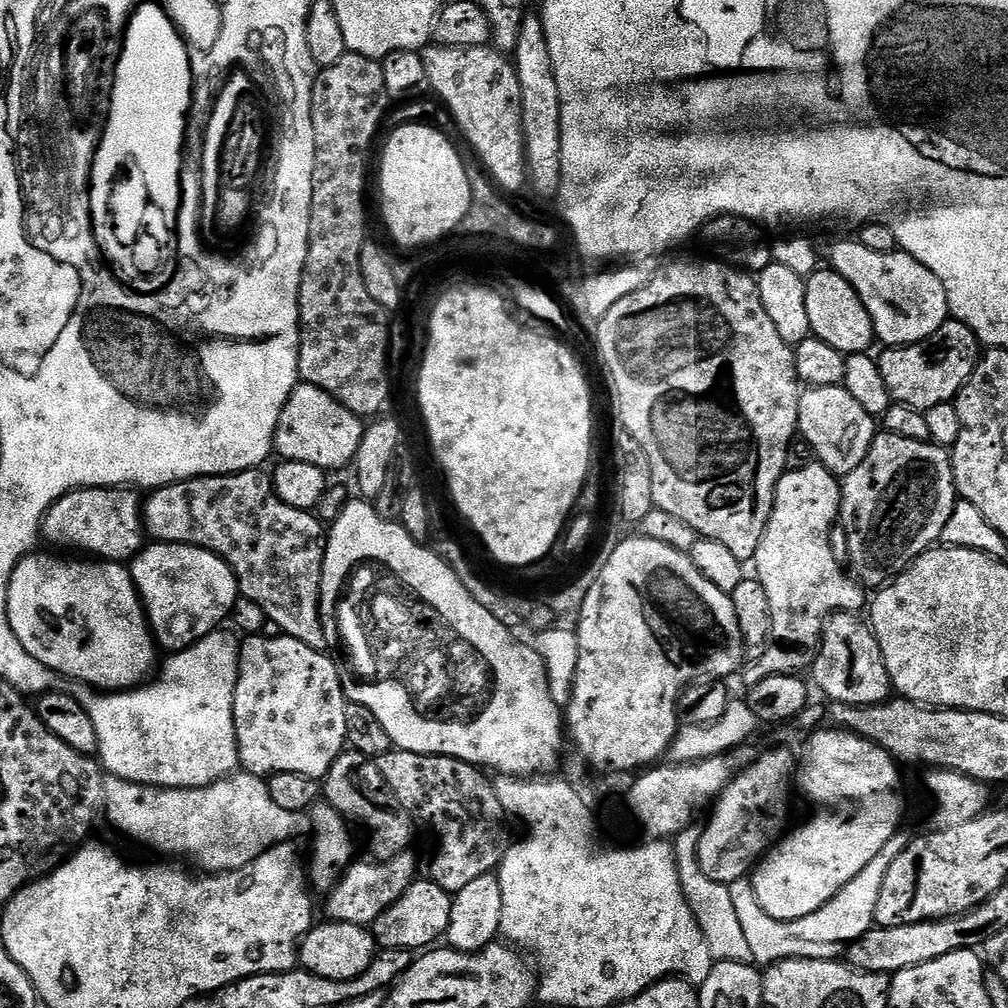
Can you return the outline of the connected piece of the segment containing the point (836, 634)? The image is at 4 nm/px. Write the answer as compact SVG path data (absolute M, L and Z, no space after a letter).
M836 612L829 616L824 624L824 633L820 635L820 651L810 669L810 676L816 679L817 686L829 696L829 701L850 704L854 708L883 704L894 692L892 679L882 658L882 646L878 646L878 638L872 632L871 623L864 621L863 624L860 618L855 612Z

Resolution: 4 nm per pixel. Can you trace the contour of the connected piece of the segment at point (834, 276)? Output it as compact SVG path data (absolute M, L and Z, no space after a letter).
M817 270L805 279L806 314L810 318L812 335L826 346L834 346L834 350L843 352L845 357L859 356L869 351L868 347L876 340L874 322L862 302L858 298L858 290L842 278L842 274L831 270Z

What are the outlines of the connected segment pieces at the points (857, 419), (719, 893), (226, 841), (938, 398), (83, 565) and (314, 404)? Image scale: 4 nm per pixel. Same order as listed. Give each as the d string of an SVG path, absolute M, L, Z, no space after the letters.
M808 388L800 394L800 426L799 435L812 447L815 459L829 468L837 477L843 478L866 458L872 440L878 434L877 421L845 388Z
M694 822L684 828L675 837L673 848L676 852L676 865L679 870L680 887L685 894L689 909L693 914L693 921L699 926L703 939L706 938L706 950L711 959L715 961L729 960L752 964L750 942L746 942L746 934L742 934L742 922L738 922L738 914L734 911L734 902L730 898L729 887L715 883L707 878L702 870L700 846L705 825Z
M237 770L222 780L216 780L213 784L208 784L204 788L152 788L148 784L135 784L129 780L118 780L108 778L104 781L104 803L102 805L103 815L108 815L108 820L121 832L124 836L129 836L132 840L137 840L140 844L145 844L148 848L153 848L156 852L165 852L165 857L176 858L172 856L185 856L188 860L193 860L198 867L201 868L201 873L215 874L218 872L233 872L242 866L246 866L250 862L254 862L254 858L261 856L266 850L270 850L275 844L286 844L295 841L296 835L300 832L300 827L305 827L306 820L301 813L291 812L290 810L282 810L282 806L274 803L274 798L270 798L270 790L268 789L267 779L251 776L249 772Z
M950 318L937 332L930 334L930 338L922 342L907 344L901 348L885 347L883 351L878 356L878 363L882 378L886 381L886 390L890 390L893 401L925 413L930 410L930 406L955 401L980 361L982 345L970 326Z
M29 554L18 562L8 587L8 617L18 642L22 642L22 646L26 646L28 653L34 658L38 658L38 662L42 662L50 670L59 672L61 676L67 679L81 680L84 684L91 684L93 688L105 692L127 692L145 683L153 675L152 663L156 660L158 645L153 637L152 627L148 625L148 614L144 611L144 604L140 601L139 592L136 591L136 583L132 580L131 571L120 562L93 562L88 558L59 560L56 556L36 555Z
M297 383L296 389L290 394L286 406L276 423L276 433L272 439L275 455L281 461L293 460L294 462L310 462L310 466L318 466L325 470L331 468L344 468L353 463L358 454L358 446L362 446L362 438L366 424L359 416L355 416L342 402L338 402L326 390L313 384Z

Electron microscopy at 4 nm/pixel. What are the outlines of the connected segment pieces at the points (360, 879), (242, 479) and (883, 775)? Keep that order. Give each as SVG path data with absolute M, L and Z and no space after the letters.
M409 850L392 860L375 858L357 859L352 867L345 872L339 884L327 893L329 921L338 924L354 924L371 926L382 913L398 898L402 898L408 887L417 879L415 851Z
M249 470L247 472L237 472L231 476L196 476L193 480L180 480L176 484L167 484L166 486L162 486L161 488L149 491L147 493L146 499L142 504L142 511L144 514L144 530L145 533L155 543L157 544L189 544L190 546L194 546L195 548L205 548L206 550L210 550L214 554L218 554L223 558L229 566L232 568L232 573L236 576L236 585L240 587L240 596L245 600L249 600L250 602L258 602L258 606L262 606L262 610L265 614L268 615L269 621L274 625L277 624L279 631L286 636L292 636L298 642L306 642L306 646L310 646L311 648L318 648L321 650L327 649L329 647L326 642L326 634L324 633L324 627L322 626L322 622L320 621L320 587L322 586L322 574L324 573L324 549L326 547L326 528L325 525L320 525L320 520L316 517L316 514L313 514L311 511L303 512L302 510L298 510L294 506L286 506L286 502L282 502L282 498L278 498L278 494L274 489L272 489L272 481L269 479L267 475L263 476L263 471L260 470Z
M816 730L809 735L812 737L808 740L808 753L804 757L801 755L798 760L798 788L799 791L800 788L804 791L805 798L812 803L812 808L816 811L812 816L812 821L809 824L802 825L797 832L789 831L779 843L769 848L750 876L753 896L762 906L762 910L776 920L806 918L818 911L826 902L830 902L847 884L853 883L856 876L862 874L862 870L866 870L866 866L870 866L870 862L874 862L874 858L878 858L878 854L890 841L897 839L898 833L896 831L899 830L900 823L904 820L904 800L900 797L900 776L896 773L897 761L888 753L883 752L878 745L872 744L869 740L864 740L861 736L855 736L853 732L847 730L824 731Z

